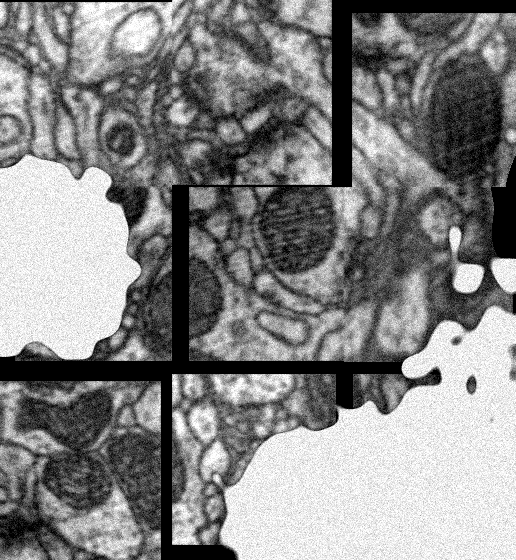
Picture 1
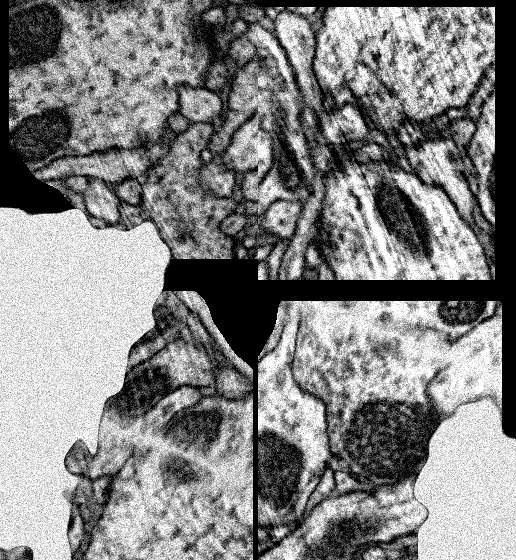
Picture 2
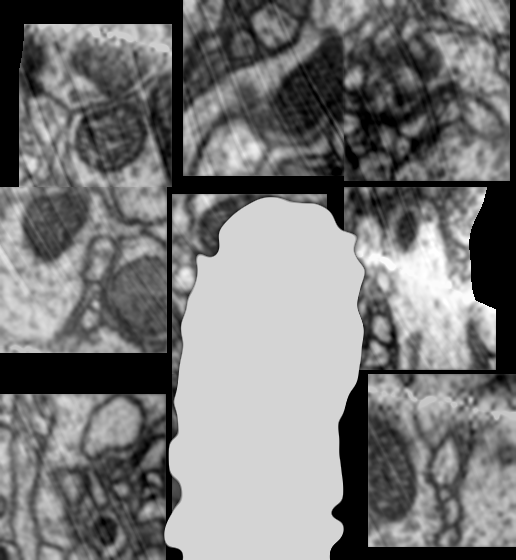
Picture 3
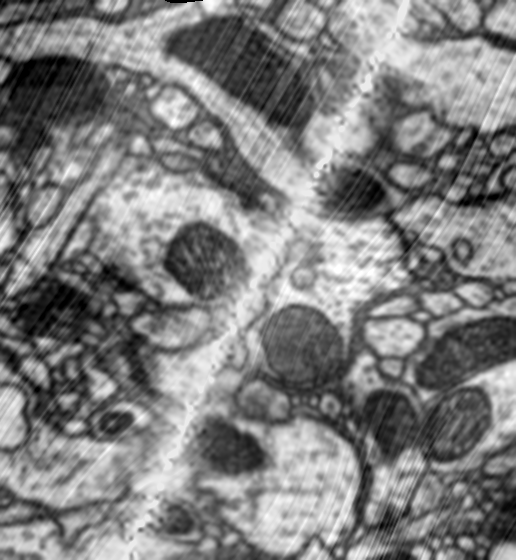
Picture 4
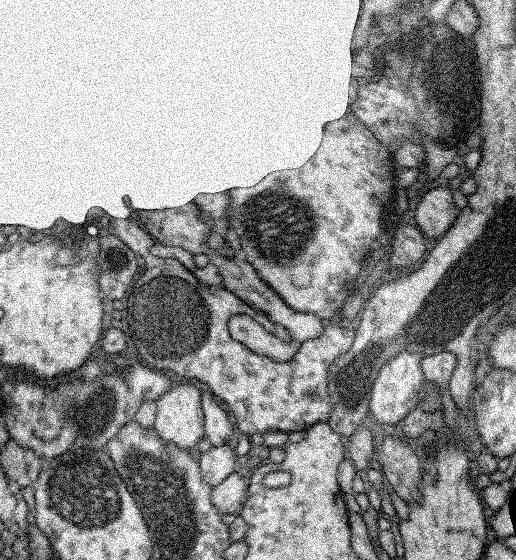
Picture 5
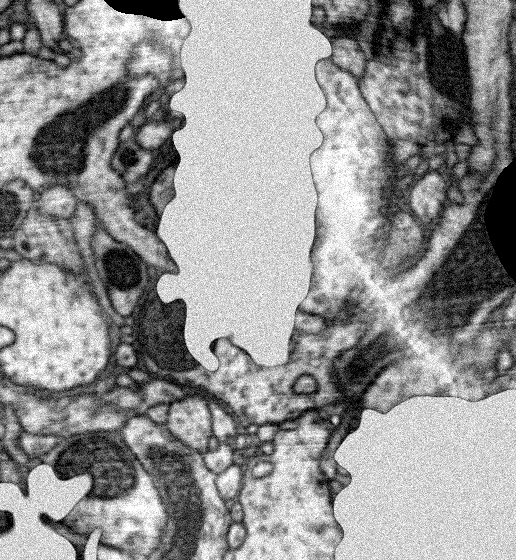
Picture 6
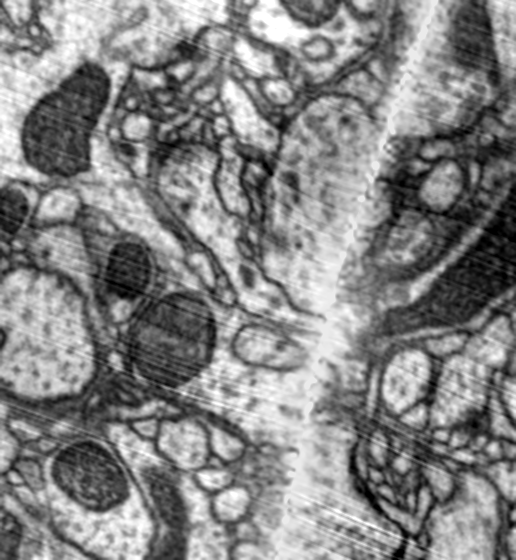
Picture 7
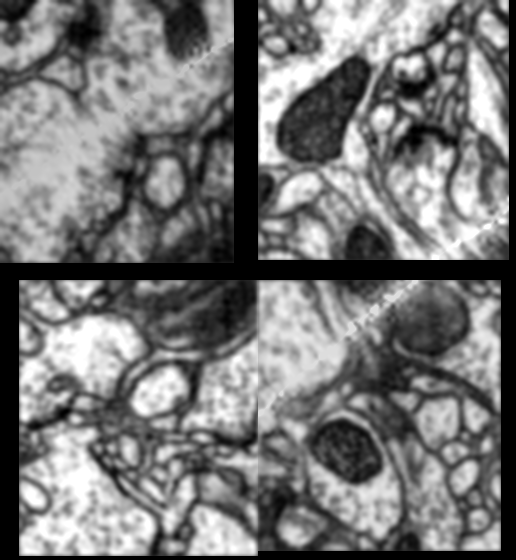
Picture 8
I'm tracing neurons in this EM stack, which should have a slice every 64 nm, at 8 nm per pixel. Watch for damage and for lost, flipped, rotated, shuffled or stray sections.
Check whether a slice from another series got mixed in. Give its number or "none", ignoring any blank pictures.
2

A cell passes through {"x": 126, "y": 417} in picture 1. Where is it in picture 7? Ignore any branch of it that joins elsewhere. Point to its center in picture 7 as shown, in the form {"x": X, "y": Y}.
{"x": 149, "y": 428}

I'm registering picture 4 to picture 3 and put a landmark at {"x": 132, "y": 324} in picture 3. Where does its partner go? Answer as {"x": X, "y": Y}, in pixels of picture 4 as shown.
{"x": 328, "y": 363}

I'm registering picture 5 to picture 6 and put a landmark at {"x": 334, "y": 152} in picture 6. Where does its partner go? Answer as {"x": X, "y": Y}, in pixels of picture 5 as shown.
{"x": 329, "y": 163}

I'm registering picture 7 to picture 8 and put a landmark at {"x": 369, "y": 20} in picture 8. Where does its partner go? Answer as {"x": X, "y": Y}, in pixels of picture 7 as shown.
{"x": 105, "y": 27}

